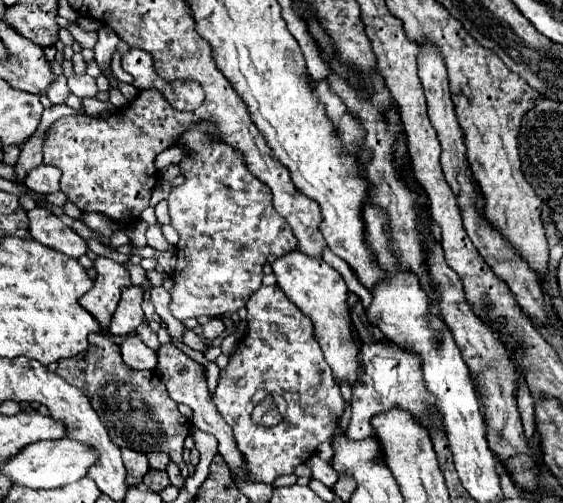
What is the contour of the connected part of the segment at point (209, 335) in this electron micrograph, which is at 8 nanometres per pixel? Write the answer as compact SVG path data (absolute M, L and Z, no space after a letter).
M212 318L210 322L202 324L202 336L204 336L208 342L214 340L216 336L220 336L222 332L224 332L224 324L222 324L220 318Z

